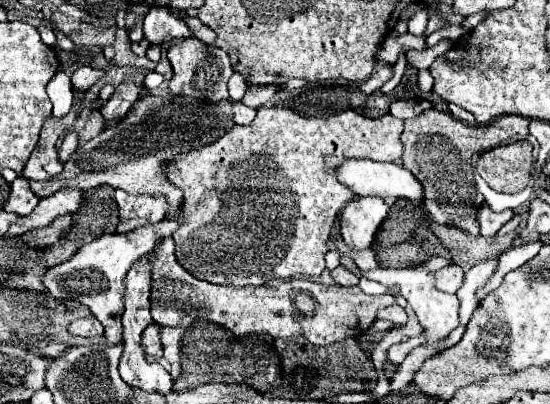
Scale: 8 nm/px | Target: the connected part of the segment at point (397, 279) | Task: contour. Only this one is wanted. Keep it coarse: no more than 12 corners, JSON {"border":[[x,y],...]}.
{"border":[[378,268],[362,275],[413,307],[427,343],[457,327],[459,299],[437,291],[427,269]]}

